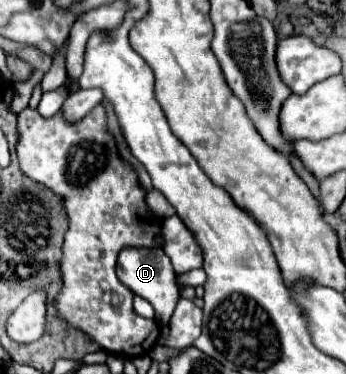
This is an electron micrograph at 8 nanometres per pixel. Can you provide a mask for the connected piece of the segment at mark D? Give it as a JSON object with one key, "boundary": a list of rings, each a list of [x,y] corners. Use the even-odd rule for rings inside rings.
{"boundary":[[[135,247],[121,249],[117,259],[117,277],[135,295],[145,297],[153,305],[159,323],[169,323],[169,317],[179,299],[179,287],[175,285],[175,271],[163,249],[135,249]]]}

